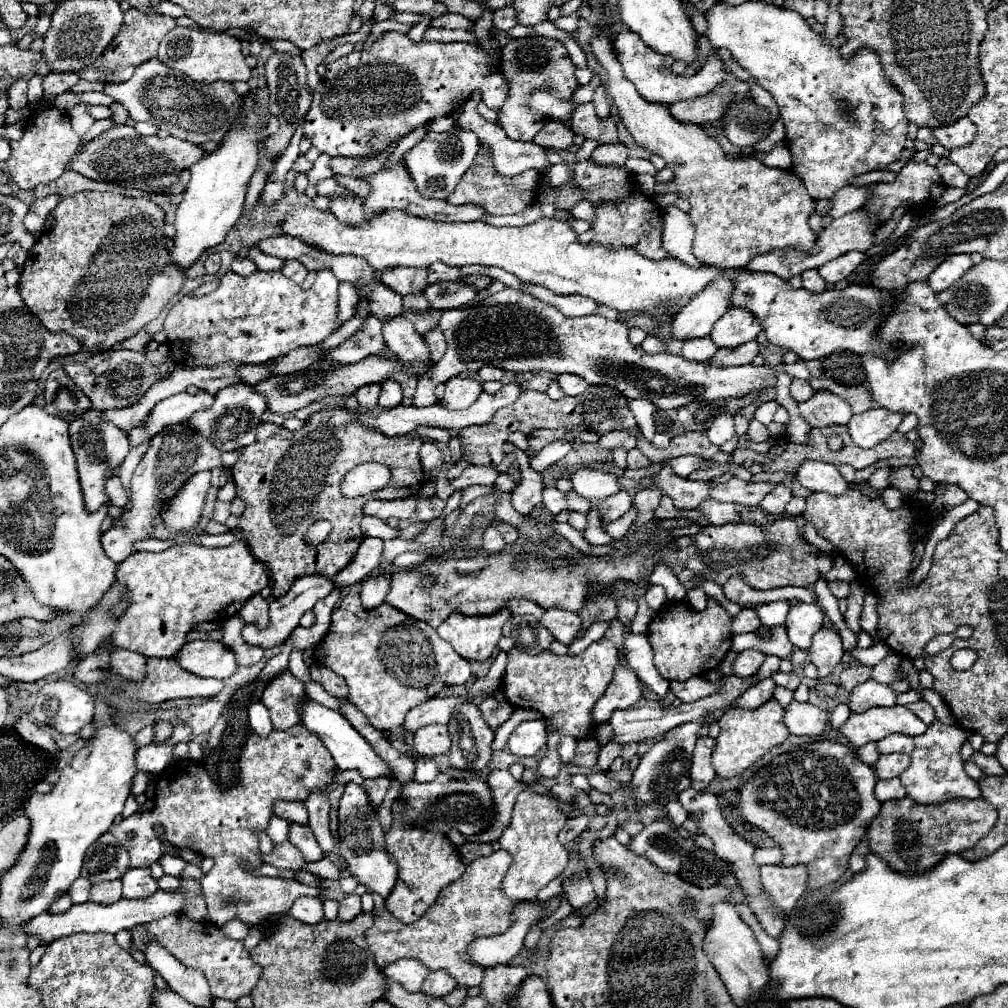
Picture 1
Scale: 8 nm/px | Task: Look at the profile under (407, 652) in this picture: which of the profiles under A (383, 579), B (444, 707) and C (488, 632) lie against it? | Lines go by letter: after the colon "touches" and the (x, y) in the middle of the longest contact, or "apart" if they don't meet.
A: touches (367, 607)
B: touches (415, 707)
C: touches (451, 645)

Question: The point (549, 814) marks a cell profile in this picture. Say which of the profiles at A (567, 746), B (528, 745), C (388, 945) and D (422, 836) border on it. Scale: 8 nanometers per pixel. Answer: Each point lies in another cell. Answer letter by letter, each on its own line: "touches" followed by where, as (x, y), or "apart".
A: apart
B: apart
C: touches (506, 874)
D: apart

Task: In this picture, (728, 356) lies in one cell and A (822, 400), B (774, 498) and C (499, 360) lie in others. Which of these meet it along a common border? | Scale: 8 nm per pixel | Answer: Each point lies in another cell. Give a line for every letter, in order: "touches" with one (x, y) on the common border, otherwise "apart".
A: apart
B: apart
C: touches (727, 366)

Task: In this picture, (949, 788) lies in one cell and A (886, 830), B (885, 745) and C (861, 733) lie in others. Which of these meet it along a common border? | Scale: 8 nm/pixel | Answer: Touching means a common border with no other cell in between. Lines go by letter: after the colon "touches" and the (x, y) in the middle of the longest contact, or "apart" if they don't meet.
A: touches (941, 801)
B: touches (914, 745)
C: touches (922, 732)

